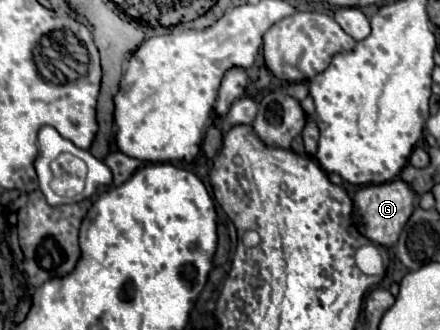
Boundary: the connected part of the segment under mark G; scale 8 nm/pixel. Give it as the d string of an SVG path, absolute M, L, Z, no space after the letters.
M396 178L386 184L362 186L354 196L354 208L356 208L358 216L362 218L360 232L366 234L366 238L376 244L392 246L394 242L398 242L398 236L400 236L404 224L408 222L408 218L412 216L416 202L418 202L418 196L414 196L414 190L402 178Z

